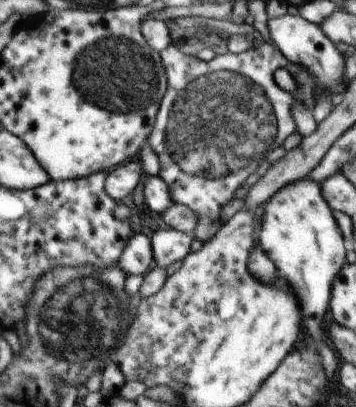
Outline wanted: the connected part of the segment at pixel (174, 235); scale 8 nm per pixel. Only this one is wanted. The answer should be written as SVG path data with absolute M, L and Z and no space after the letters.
M170 228L157 230L150 240L156 265L167 269L169 265L187 257L193 239L186 233Z

